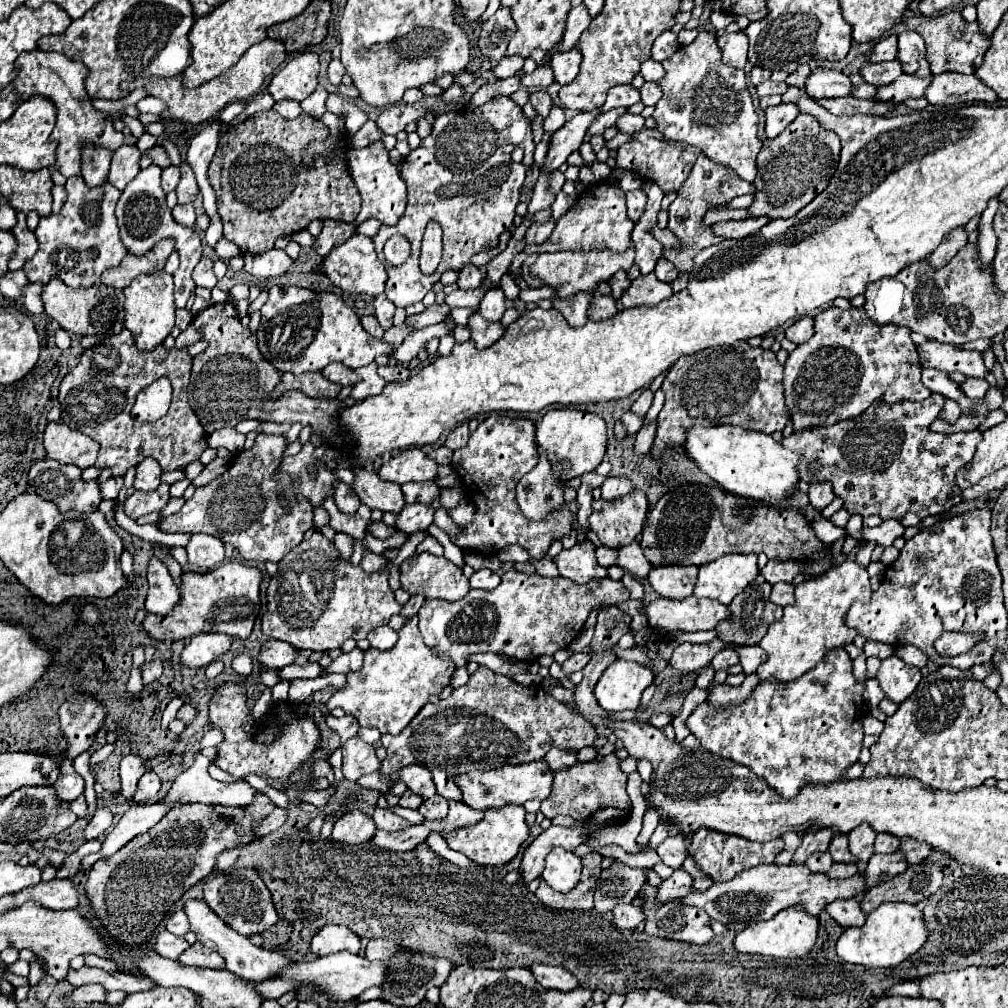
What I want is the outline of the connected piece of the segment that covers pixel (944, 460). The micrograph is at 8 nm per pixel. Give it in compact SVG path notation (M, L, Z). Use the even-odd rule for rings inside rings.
M932 394L922 402L896 402L896 404L880 404L878 408L868 408L864 414L844 420L832 426L818 426L794 432L792 436L784 438L782 444L792 448L796 454L802 456L800 480L802 482L832 482L834 494L844 500L844 508L850 514L878 514L882 520L898 520L904 526L918 526L922 518L936 516L954 504L958 504L960 488L956 484L956 472L972 460L978 442L982 440L982 432L958 432L953 434L939 434L930 432L928 424L933 422L942 411L944 396Z

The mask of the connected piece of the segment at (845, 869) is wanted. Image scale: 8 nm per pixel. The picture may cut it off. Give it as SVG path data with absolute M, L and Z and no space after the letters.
M850 862L850 864L832 864L832 868L830 868L830 872L828 872L826 876L844 880L844 878L850 878L850 876L854 876L854 874L858 874L858 864Z

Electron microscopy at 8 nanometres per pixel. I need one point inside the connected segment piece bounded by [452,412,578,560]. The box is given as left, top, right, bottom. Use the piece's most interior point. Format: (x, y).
(502, 450)

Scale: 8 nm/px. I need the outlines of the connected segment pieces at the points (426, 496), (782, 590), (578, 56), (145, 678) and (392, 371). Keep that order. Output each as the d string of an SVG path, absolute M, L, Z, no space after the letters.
M428 480L428 482L408 482L402 484L402 492L406 502L422 502L422 504L432 504L434 500L440 498L440 486L436 484L436 480Z
M778 582L772 586L772 594L770 600L778 606L788 606L794 604L794 584L788 582Z
M574 46L570 52L556 52L552 56L552 70L554 80L558 84L568 84L578 76L578 68L582 64L582 52L578 52L578 46Z
M152 660L152 662L142 664L140 674L142 674L142 682L144 682L144 686L152 684L152 682L158 680L160 674L162 674L162 662L160 662L160 660Z
M402 364L396 366L380 366L378 374L386 380L386 382L404 382L410 376L410 370Z

